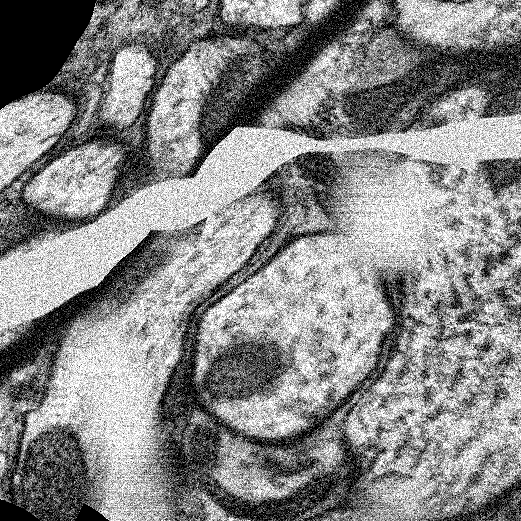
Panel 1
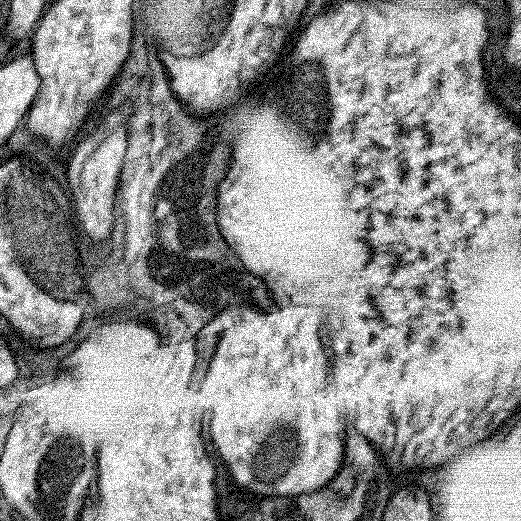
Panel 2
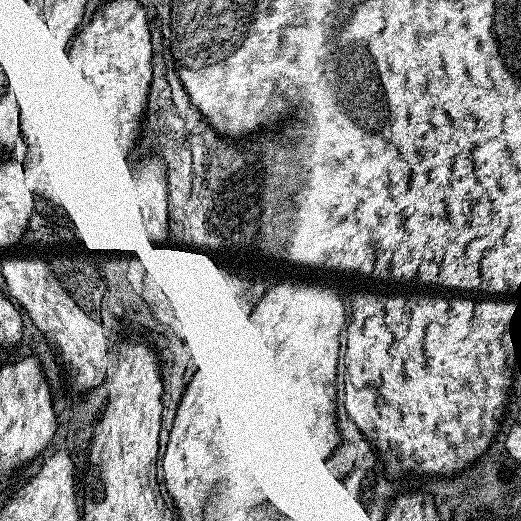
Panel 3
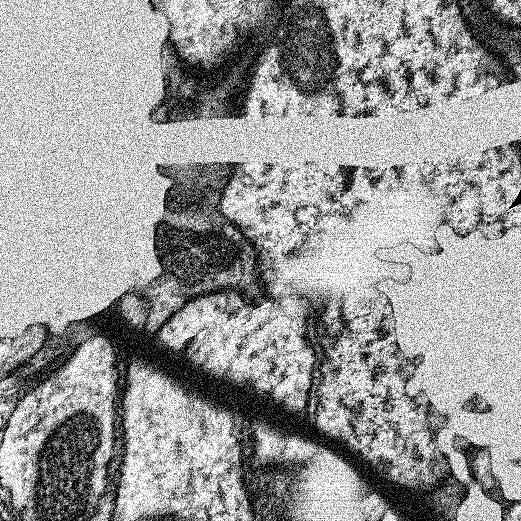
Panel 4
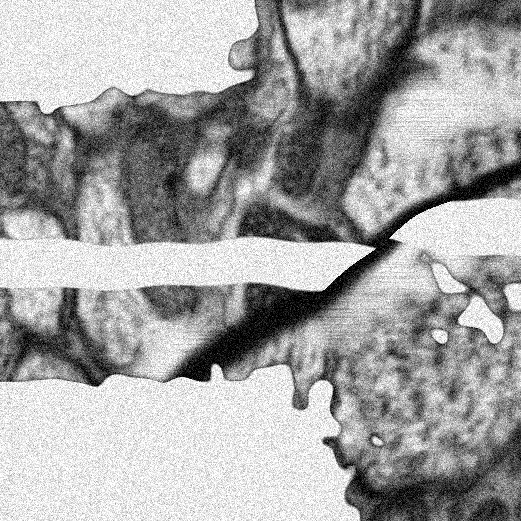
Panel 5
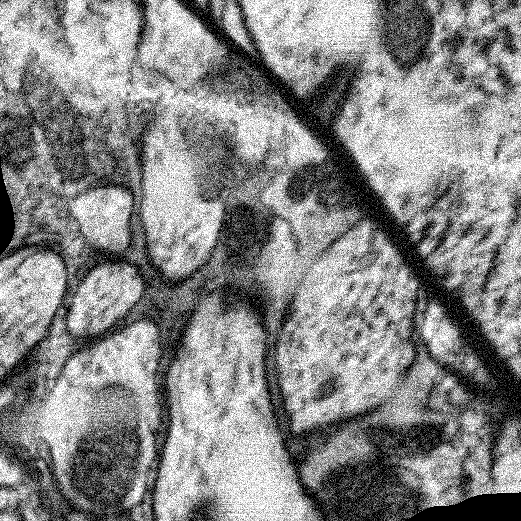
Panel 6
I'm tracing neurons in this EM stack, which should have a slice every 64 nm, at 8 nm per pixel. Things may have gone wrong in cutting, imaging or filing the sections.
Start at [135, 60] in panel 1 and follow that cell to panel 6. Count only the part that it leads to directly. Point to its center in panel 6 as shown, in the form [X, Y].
[105, 211]

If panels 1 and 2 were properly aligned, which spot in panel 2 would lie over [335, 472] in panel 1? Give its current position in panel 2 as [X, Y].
[375, 466]

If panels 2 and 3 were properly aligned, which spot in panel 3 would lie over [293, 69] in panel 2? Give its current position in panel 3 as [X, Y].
[338, 44]

